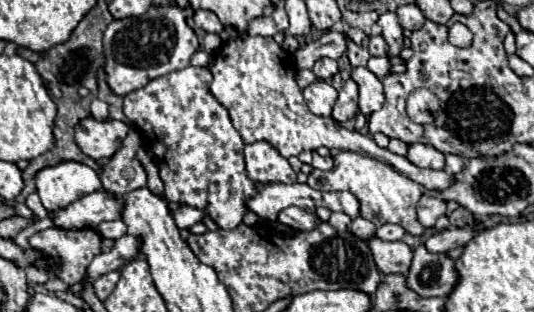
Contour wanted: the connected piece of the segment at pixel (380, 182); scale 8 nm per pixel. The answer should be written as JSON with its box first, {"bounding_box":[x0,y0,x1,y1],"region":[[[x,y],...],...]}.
{"bounding_box":[307,153,426,235],"region":[[[338,153],[334,157],[334,169],[320,171],[314,169],[308,175],[307,184],[320,191],[350,191],[360,199],[360,215],[376,223],[378,227],[384,223],[402,225],[410,235],[422,235],[426,229],[418,223],[416,217],[416,203],[424,193],[424,187],[416,181],[396,173],[392,167],[358,155],[358,153]]]}

